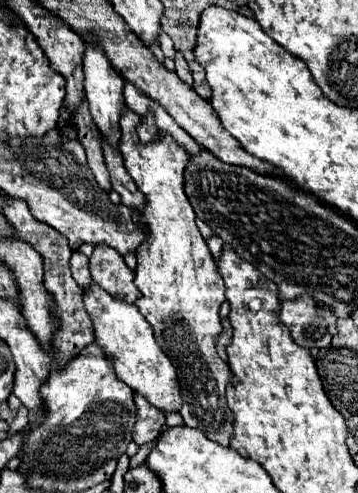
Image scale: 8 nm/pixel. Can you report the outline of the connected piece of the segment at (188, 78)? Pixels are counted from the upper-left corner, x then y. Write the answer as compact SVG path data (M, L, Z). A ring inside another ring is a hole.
M176 51L176 57L174 57L174 65L176 65L176 73L178 73L178 77L182 79L182 81L186 81L188 85L192 85L192 71L190 71L190 67L188 67L188 63L184 61L184 57Z

